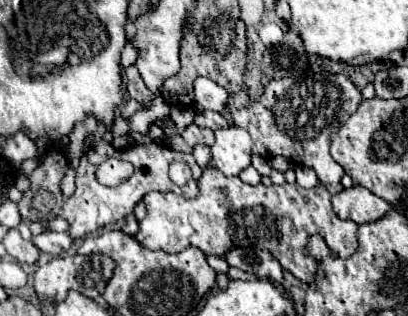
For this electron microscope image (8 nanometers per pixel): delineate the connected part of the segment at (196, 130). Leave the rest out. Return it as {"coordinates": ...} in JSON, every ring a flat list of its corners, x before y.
{"coordinates":[[195,123,193,125,189,125,183,133,181,133,181,137,185,139,185,143,189,145,189,147,195,147,195,145,199,145,199,143,203,143,203,145,213,145,215,143,215,135,213,135,213,131,211,129,203,129,203,127,197,127]]}

